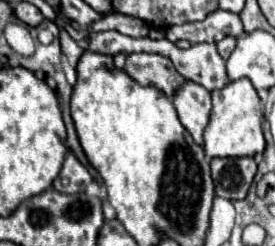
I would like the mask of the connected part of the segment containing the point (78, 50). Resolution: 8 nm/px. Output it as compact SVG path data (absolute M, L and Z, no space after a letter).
M64 28L60 29L60 44L70 65L76 69L78 61L84 51L83 47L71 38Z

